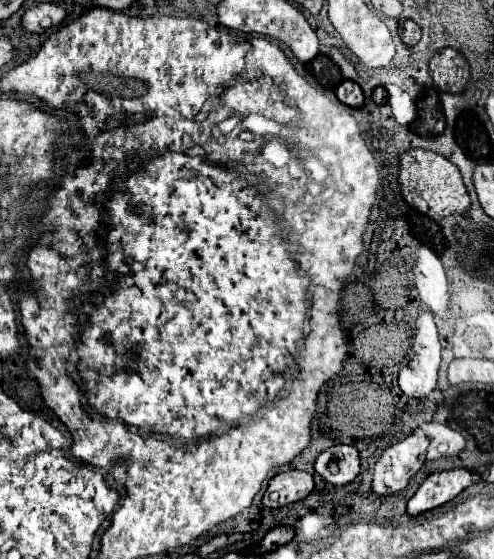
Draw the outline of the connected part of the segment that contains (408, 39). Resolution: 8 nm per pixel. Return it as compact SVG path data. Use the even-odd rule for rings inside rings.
M401 20L399 22L399 38L403 40L403 44L407 46L415 46L421 38L421 28L413 22L413 20Z

